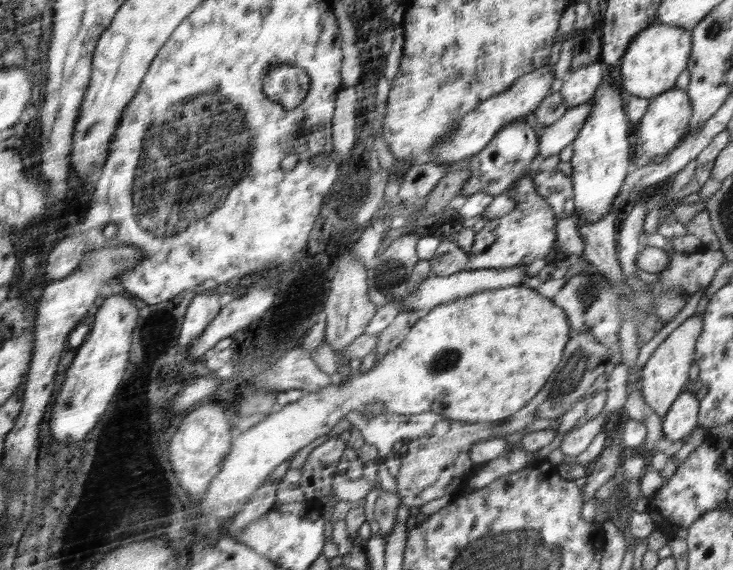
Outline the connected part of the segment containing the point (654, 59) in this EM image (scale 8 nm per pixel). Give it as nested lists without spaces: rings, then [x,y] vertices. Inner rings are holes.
[[[653,22],[630,43],[629,50],[621,60],[619,74],[625,94],[653,99],[674,88],[680,72],[688,67],[692,56],[692,32],[688,29]]]

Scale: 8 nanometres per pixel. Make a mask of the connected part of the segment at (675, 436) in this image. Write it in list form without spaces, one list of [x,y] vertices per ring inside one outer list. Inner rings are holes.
[[[686,390],[672,404],[669,412],[663,417],[662,431],[664,437],[670,442],[687,439],[688,435],[695,430],[696,416],[698,415],[698,400],[692,394],[693,391]]]

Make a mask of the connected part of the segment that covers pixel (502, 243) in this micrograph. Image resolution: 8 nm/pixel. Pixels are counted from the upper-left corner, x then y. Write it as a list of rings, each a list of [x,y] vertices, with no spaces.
[[[522,177],[514,188],[506,192],[515,201],[515,209],[500,218],[489,219],[477,233],[465,269],[514,268],[528,266],[538,258],[545,258],[554,248],[557,238],[557,219],[554,209],[538,195],[533,177]]]

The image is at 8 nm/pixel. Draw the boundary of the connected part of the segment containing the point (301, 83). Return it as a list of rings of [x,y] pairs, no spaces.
[[[292,64],[277,65],[264,80],[264,93],[270,100],[292,110],[305,99],[310,81],[303,68]]]

